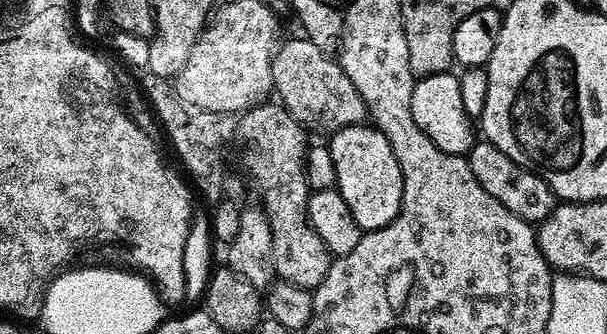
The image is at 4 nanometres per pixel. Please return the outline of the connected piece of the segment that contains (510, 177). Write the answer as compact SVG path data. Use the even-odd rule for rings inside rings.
M478 140L466 157L470 164L470 172L474 172L478 184L482 184L482 188L486 188L486 192L490 192L490 196L494 196L494 200L502 204L502 208L510 208L514 216L539 224L546 221L556 210L558 199L550 184L546 184L542 176L522 168L522 164L514 164L514 160L510 160L510 156L506 156L506 152L502 152L502 148L498 148L494 143Z

